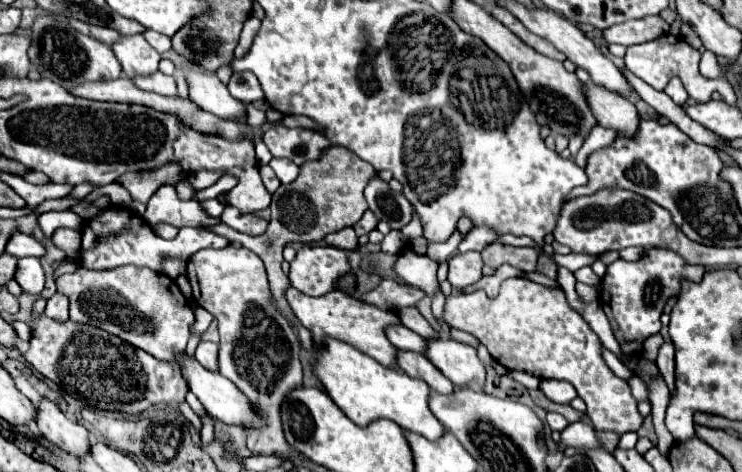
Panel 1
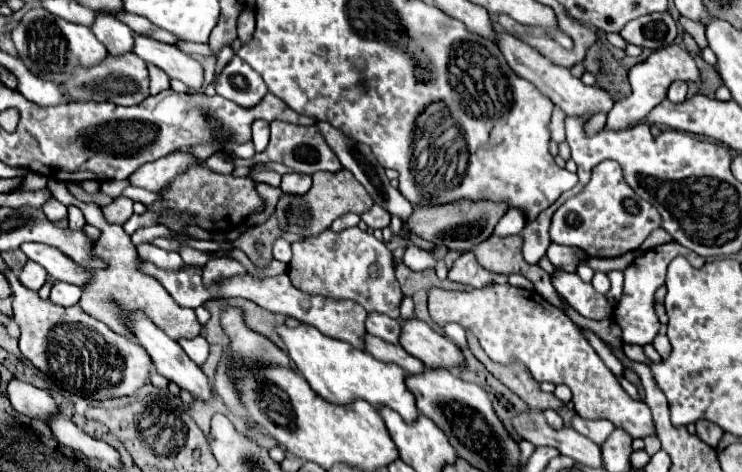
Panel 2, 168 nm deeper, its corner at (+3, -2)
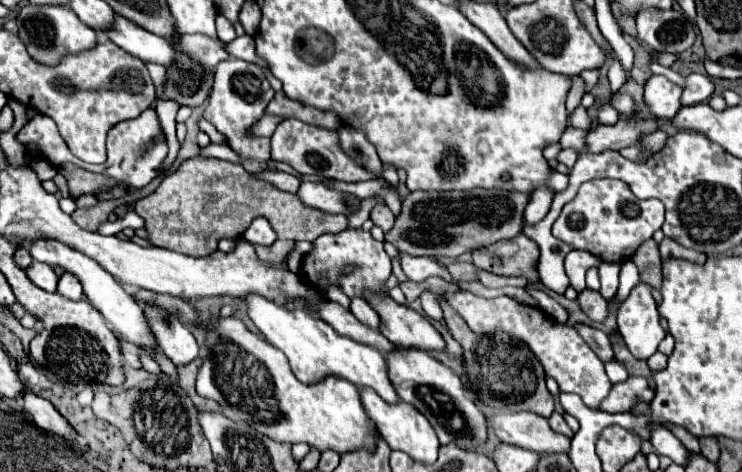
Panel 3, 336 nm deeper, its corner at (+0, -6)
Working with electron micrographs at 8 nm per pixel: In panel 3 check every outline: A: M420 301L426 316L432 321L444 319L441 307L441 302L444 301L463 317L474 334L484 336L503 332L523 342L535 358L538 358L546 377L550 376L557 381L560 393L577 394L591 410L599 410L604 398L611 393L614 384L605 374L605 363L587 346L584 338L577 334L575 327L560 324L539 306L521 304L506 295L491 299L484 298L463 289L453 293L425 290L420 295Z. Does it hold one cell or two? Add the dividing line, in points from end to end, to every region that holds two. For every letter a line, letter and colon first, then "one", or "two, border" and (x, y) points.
A: one

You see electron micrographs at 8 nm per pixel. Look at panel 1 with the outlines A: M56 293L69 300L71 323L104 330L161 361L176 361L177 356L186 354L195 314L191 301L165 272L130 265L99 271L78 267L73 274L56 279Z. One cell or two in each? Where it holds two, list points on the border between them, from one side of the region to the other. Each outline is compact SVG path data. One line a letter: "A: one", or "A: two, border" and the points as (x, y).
A: one

